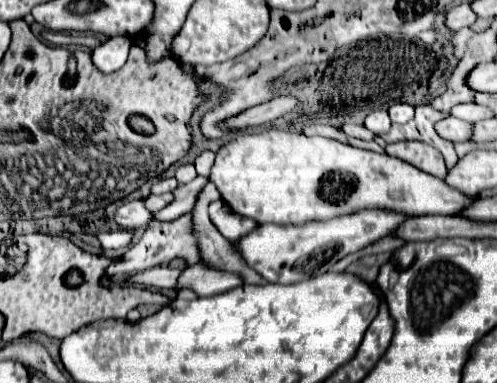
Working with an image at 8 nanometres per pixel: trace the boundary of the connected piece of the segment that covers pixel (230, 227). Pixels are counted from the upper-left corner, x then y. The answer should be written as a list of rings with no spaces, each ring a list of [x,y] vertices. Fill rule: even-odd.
[[[214,200],[212,206],[208,206],[208,212],[210,212],[212,224],[216,228],[220,228],[220,234],[224,234],[232,242],[236,242],[238,238],[248,234],[248,230],[256,228],[256,222],[234,214],[222,200]]]

